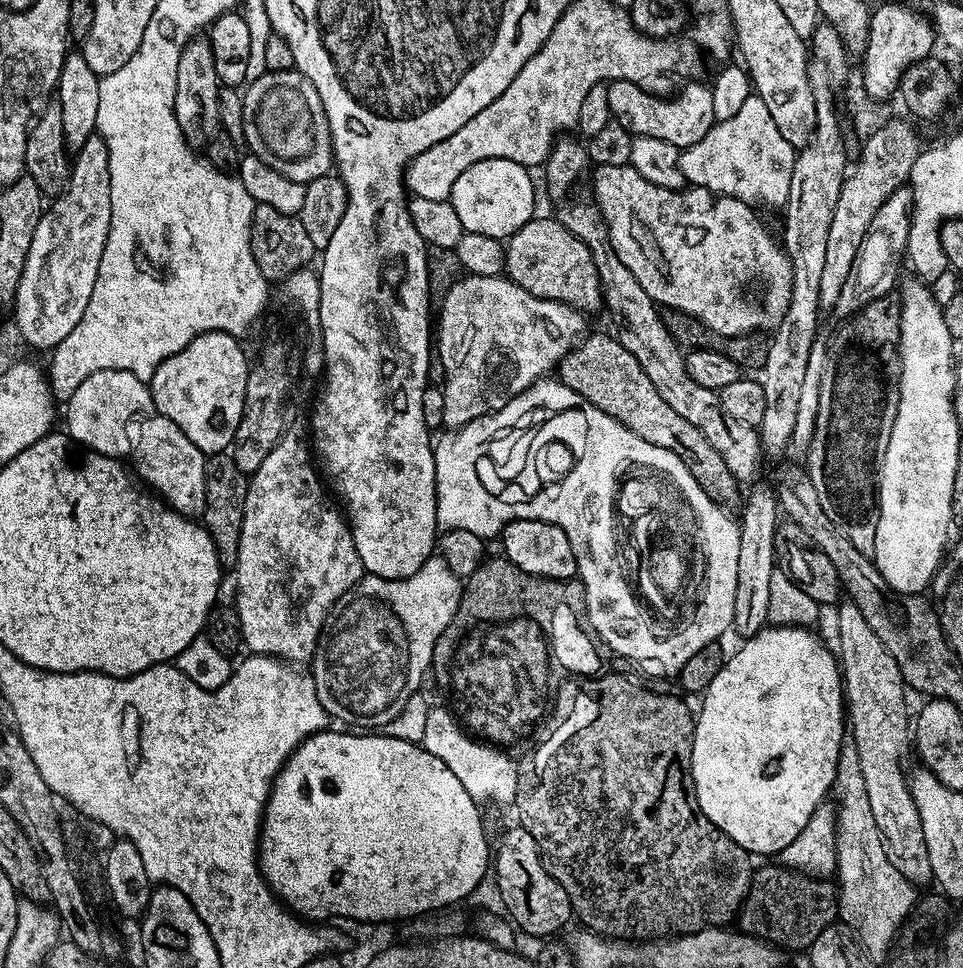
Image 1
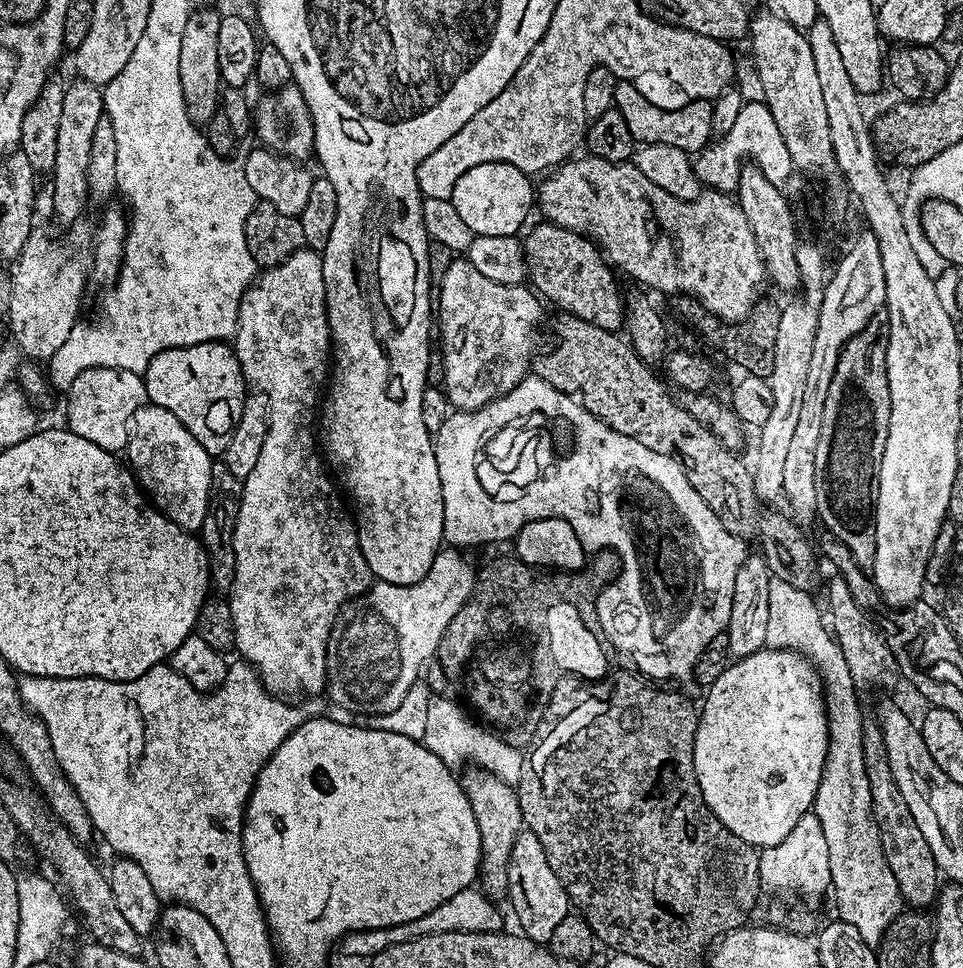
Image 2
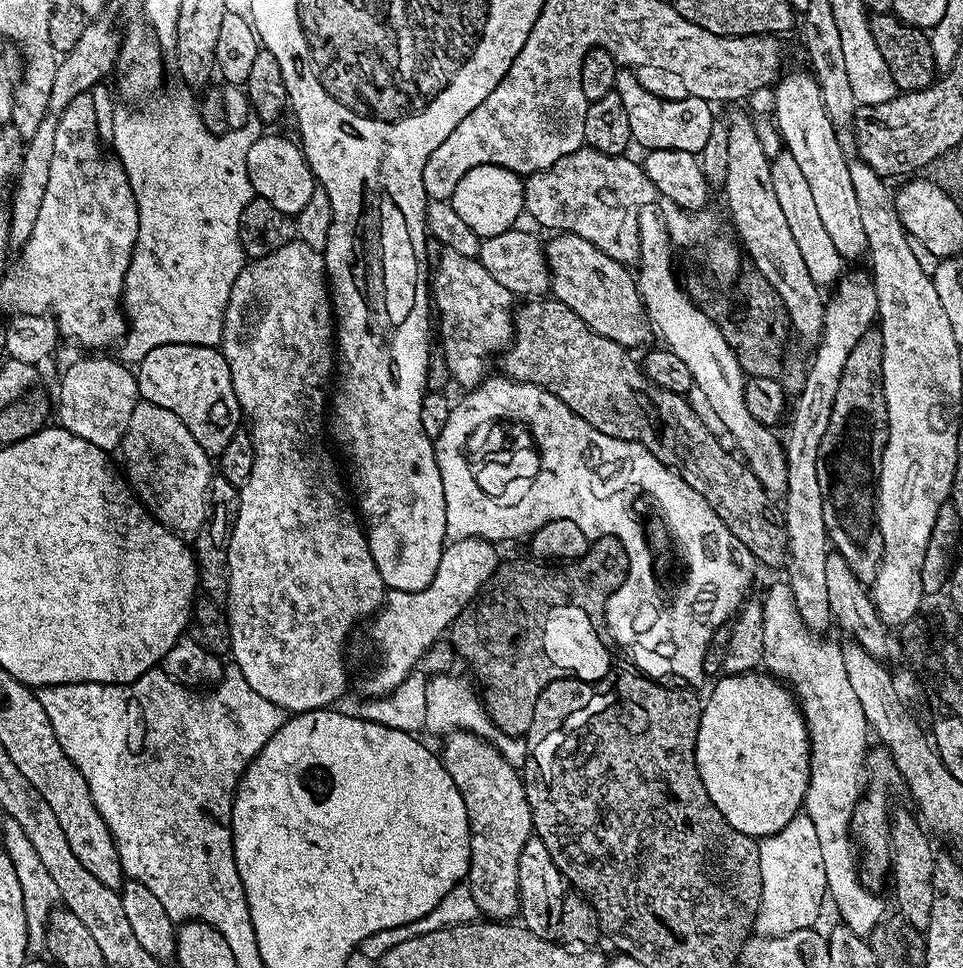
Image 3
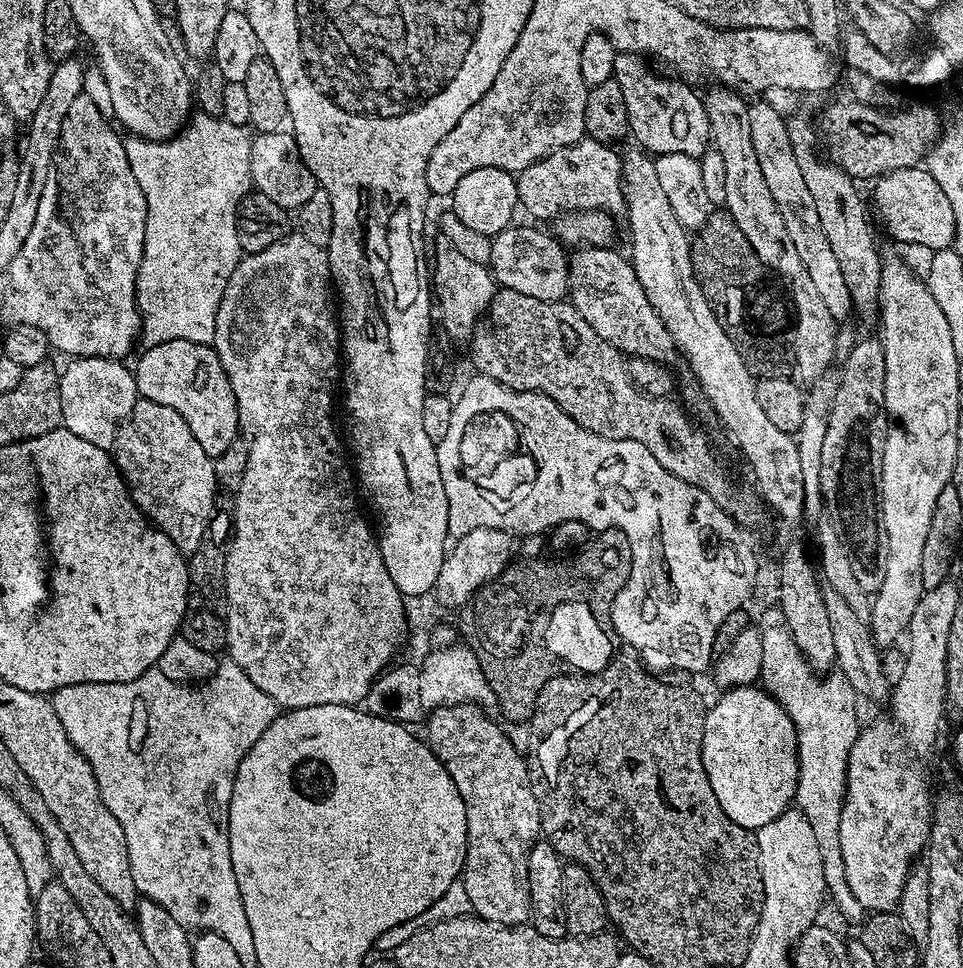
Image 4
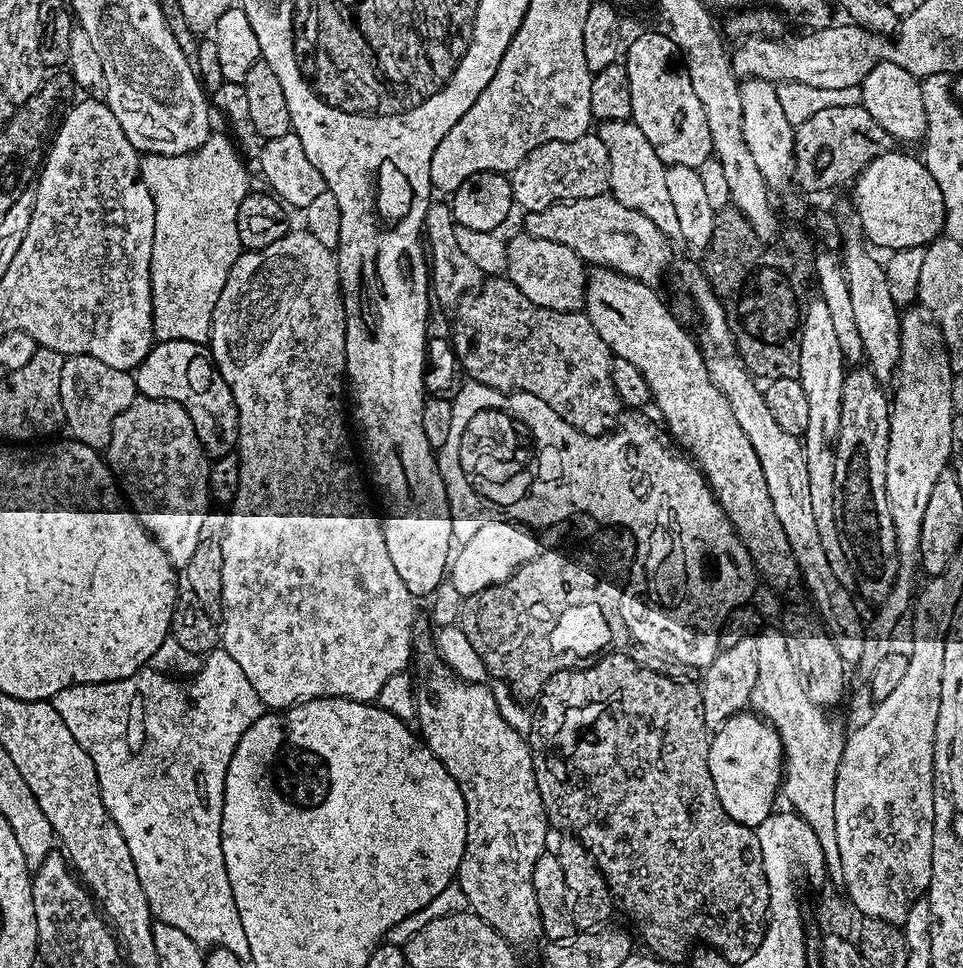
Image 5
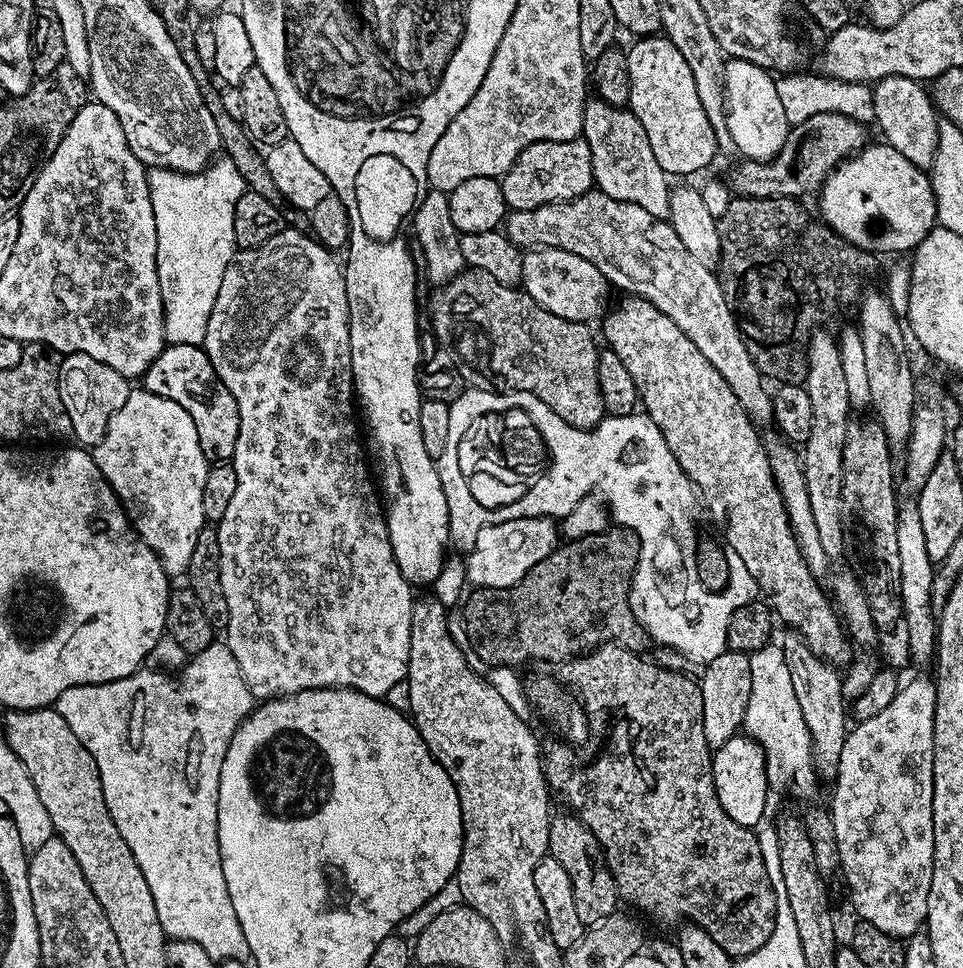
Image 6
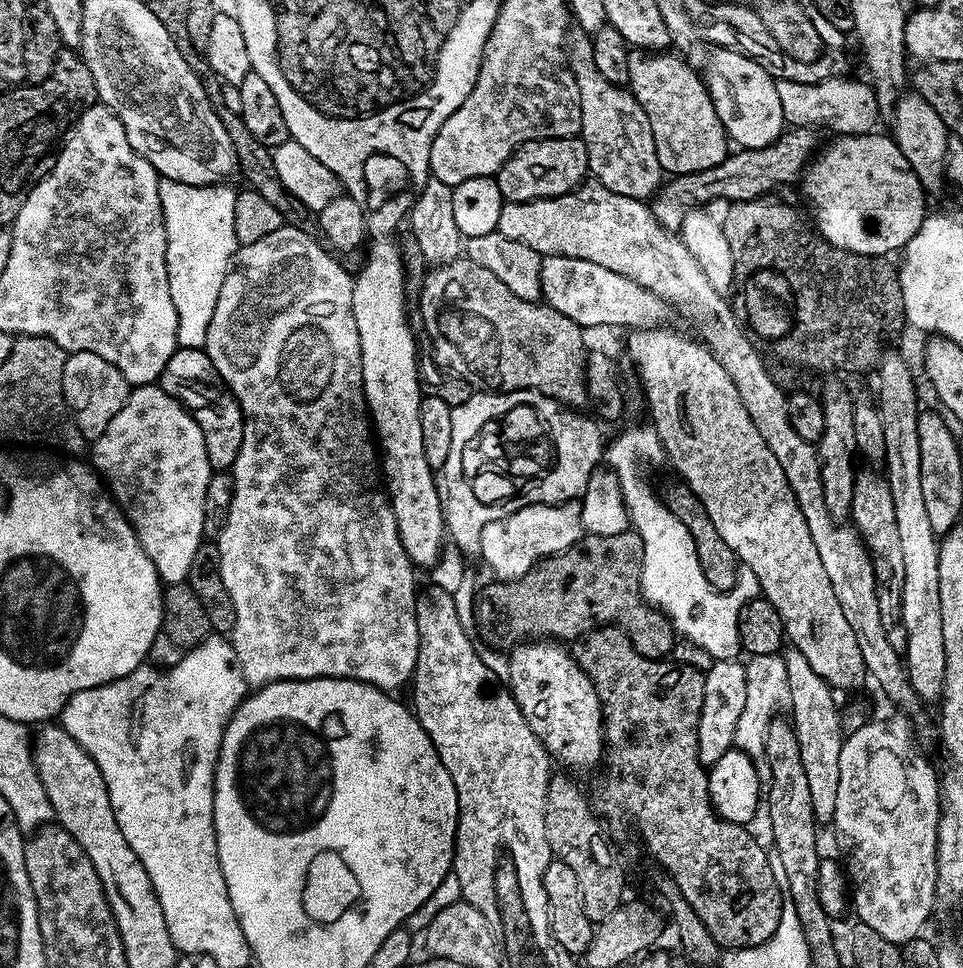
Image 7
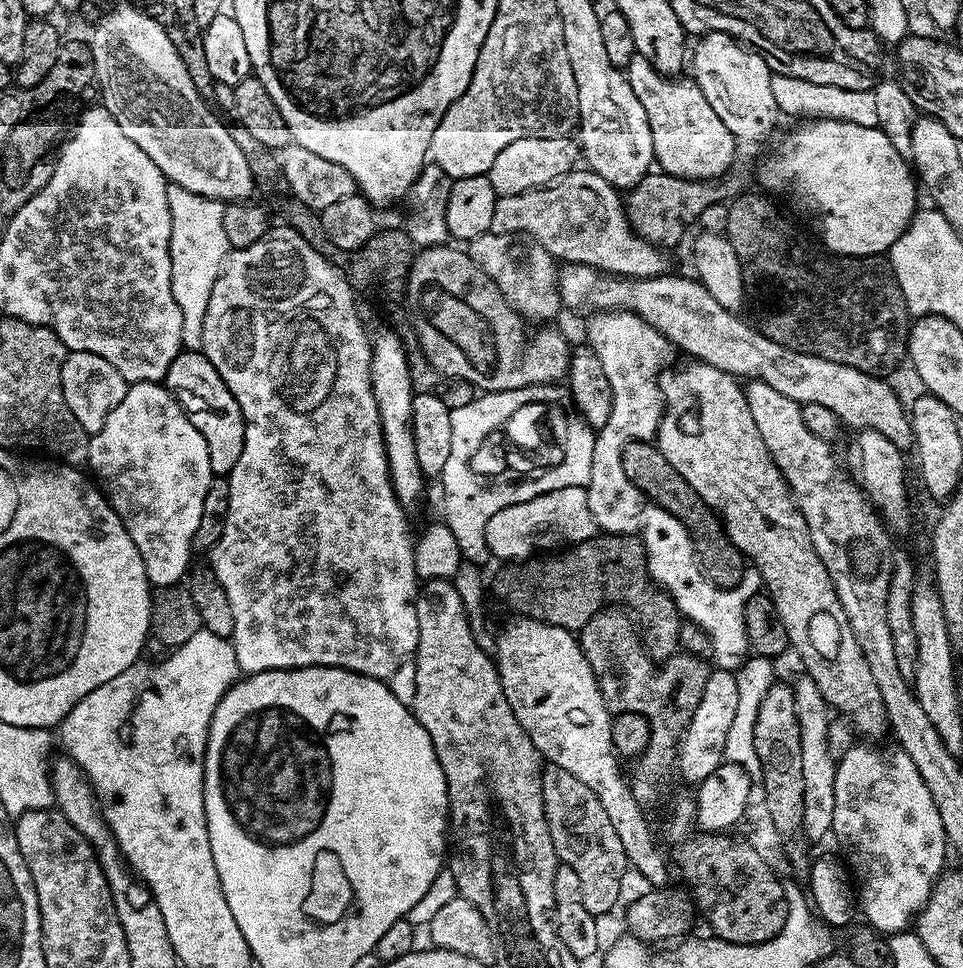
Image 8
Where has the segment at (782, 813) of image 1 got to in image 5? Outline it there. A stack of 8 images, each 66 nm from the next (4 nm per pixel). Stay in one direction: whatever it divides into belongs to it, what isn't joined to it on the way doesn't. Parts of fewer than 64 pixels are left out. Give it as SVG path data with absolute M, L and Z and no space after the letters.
M745 710L715 729L708 746L708 765L714 790L718 790L718 802L722 802L722 810L734 822L756 829L772 815L772 803L776 796L778 800L784 779L784 747L780 735L763 716Z

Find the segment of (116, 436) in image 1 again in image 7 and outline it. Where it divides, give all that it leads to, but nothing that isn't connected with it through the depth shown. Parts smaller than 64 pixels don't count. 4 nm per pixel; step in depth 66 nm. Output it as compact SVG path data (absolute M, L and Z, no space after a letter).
M73 352L62 370L62 390L72 412L78 430L82 430L85 441L91 442L110 426L110 418L122 410L130 391L130 385L124 376L106 358L98 358L98 354L89 352Z

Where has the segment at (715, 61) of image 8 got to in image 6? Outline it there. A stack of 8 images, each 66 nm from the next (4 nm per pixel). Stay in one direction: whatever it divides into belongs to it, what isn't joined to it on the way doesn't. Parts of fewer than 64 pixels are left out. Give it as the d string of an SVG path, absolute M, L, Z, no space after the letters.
M729 59L724 65L724 111L728 114L726 126L730 130L731 147L737 148L743 159L769 161L782 150L790 125L769 69L749 60Z

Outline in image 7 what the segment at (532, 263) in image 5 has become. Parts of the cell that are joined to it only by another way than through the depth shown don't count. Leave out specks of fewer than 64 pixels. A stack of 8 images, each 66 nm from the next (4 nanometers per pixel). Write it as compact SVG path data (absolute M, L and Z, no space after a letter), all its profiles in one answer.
M546 256L540 261L540 294L543 303L558 314L566 314L579 328L658 328L670 313L670 306L658 294L598 266L598 262L586 262L586 258Z

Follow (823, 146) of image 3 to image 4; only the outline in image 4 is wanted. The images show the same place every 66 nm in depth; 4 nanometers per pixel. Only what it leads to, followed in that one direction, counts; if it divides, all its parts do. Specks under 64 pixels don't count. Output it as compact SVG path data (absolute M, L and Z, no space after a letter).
M796 116L787 121L787 126L794 158L798 158L798 170L802 170L802 178L806 178L806 186L814 197L822 230L838 258L842 278L846 278L846 290L850 290L855 315L860 315L864 320L875 321L880 310L882 255L880 256L879 250L876 249L876 236L872 233L871 222L868 221L869 205L868 208L864 205L864 200L856 189L857 181L853 177L847 176L831 159L823 155L820 157L816 153L818 132L813 121L811 124L806 117Z

